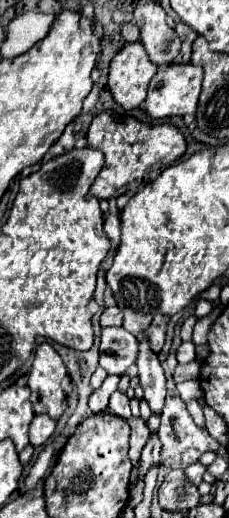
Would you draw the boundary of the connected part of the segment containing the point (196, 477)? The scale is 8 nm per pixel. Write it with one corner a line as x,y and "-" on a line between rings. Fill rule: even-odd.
194,462
192,466
186,468
186,480
192,482
194,486
198,486
202,482
202,474
206,472
206,468
200,464
200,462

